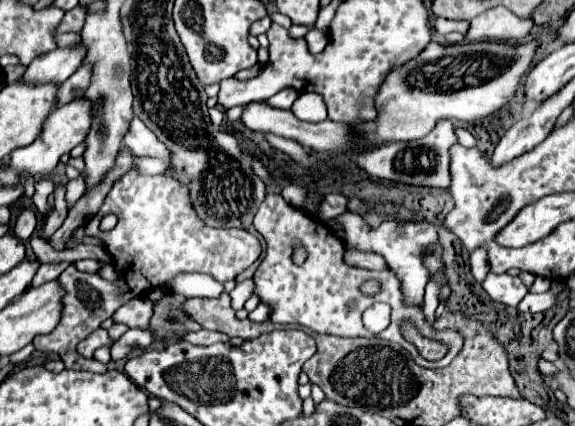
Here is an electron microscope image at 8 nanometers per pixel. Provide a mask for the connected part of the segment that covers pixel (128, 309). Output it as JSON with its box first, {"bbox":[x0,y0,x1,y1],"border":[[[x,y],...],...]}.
{"bbox":[113,297,153,327],"border":[[[137,297],[127,303],[123,303],[115,313],[113,321],[115,323],[125,323],[129,327],[149,327],[149,319],[153,313],[153,303],[149,297]]]}

